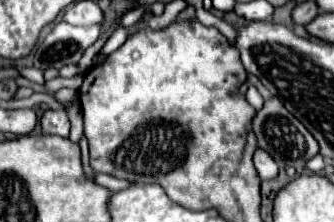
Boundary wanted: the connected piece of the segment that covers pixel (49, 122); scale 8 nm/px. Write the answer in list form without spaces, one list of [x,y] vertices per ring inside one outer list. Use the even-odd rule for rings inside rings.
[[[47,110],[41,116],[41,128],[45,134],[57,134],[67,138],[69,136],[69,116],[65,110]]]

